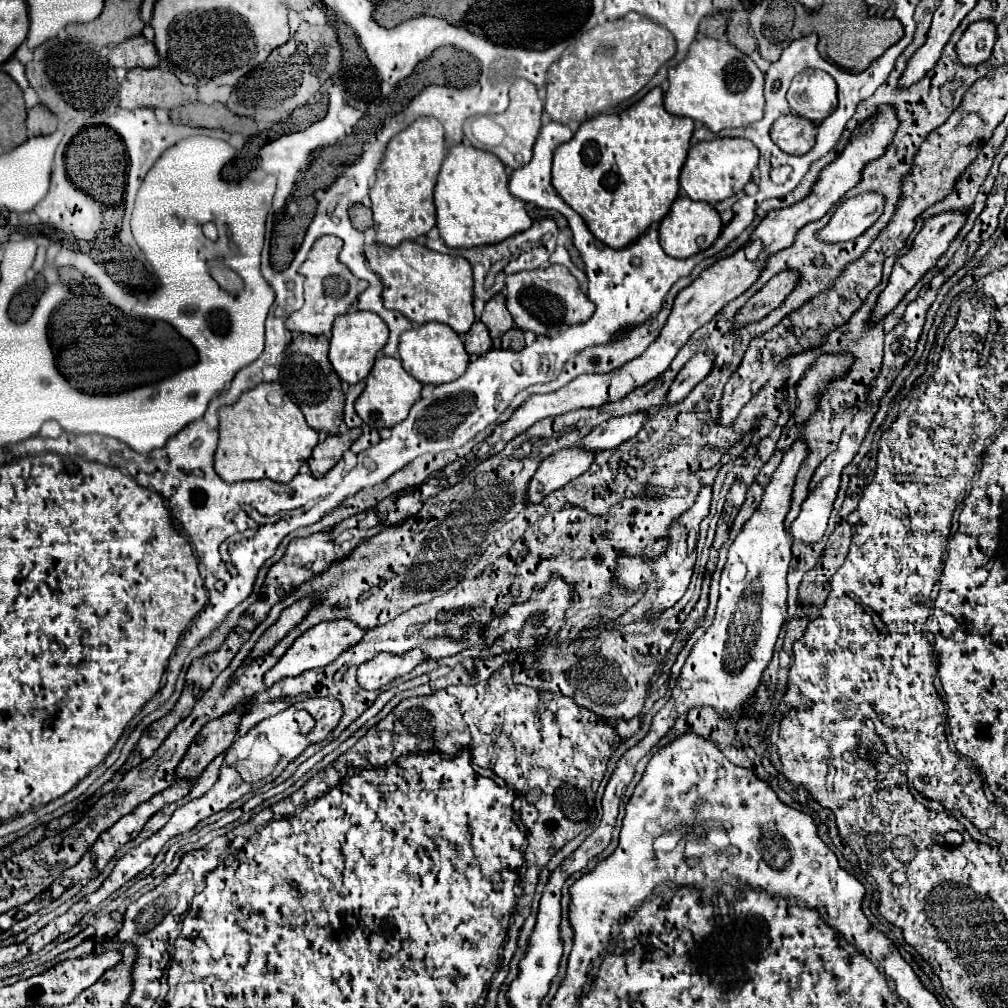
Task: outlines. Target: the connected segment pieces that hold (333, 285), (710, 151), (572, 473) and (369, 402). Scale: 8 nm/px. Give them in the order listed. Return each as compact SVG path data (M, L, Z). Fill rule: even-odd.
M321 236L313 250L309 252L309 258L301 266L301 274L305 276L305 306L291 314L285 320L287 330L291 332L303 332L303 334L331 334L331 326L335 316L345 314L347 308L357 300L357 296L367 288L367 282L353 276L345 264L339 262L339 252L343 248L343 240L337 236Z
M715 138L709 142L697 142L689 150L689 156L679 176L679 184L691 200L717 204L745 188L757 166L757 160L757 146L745 138Z
M579 446L559 450L545 458L537 470L537 474L529 482L529 502L541 502L549 492L563 488L577 476L589 470L595 452L585 452Z
M379 356L375 360L375 366L371 370L371 374L367 376L367 386L361 392L361 396L355 402L355 410L361 416L361 420L375 428L393 428L395 424L403 422L411 410L411 406L419 400L421 394L421 382L417 382L411 374L407 374L401 366L401 362L397 358L387 358L387 356Z

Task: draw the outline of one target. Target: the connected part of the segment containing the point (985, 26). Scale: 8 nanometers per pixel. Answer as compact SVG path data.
M979 20L969 24L957 44L957 56L967 66L977 66L985 62L995 46L997 28L991 20Z

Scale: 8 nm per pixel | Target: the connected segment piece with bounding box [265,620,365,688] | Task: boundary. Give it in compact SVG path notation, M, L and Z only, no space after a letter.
M333 620L333 622L321 622L321 624L313 626L311 630L301 634L295 640L295 644L285 652L285 656L277 662L277 666L267 672L265 686L269 688L269 686L273 686L275 682L279 682L285 676L299 676L305 670L327 666L327 664L335 662L337 656L341 652L345 652L347 648L351 648L353 644L357 644L363 638L363 634L365 634L365 630L361 626L357 626L357 624L353 624L351 620Z

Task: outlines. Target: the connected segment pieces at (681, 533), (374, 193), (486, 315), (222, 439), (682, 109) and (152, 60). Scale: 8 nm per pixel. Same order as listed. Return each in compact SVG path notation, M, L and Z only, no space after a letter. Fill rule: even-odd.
M717 464L715 468L709 468L709 470L697 472L697 476L701 478L699 498L693 504L693 508L689 508L677 522L673 522L673 526L669 530L669 538L671 538L669 548L667 548L667 552L659 560L645 560L641 556L639 558L619 556L617 584L621 584L621 586L625 586L629 590L635 590L641 584L647 584L647 592L639 598L639 602L629 612L625 612L621 618L613 620L613 624L625 626L625 624L629 624L633 620L643 618L643 614L647 610L653 610L651 616L657 618L663 610L671 608L687 592L687 586L689 586L689 580L691 580L691 572L693 572L693 564L695 564L695 546L697 546L697 538L699 538L699 524L709 514L709 504L711 504L711 494L713 494L713 480L715 480L719 468L721 468L721 464Z
M421 118L399 132L387 146L385 158L377 170L377 180L371 188L371 210L375 242L399 246L405 240L417 240L435 226L433 188L439 168L445 158L445 136L439 120Z
M501 294L493 296L481 314L481 322L489 328L491 338L501 338L507 330L513 328L513 318L509 316L509 310L505 306L505 298Z
M279 382L259 384L253 390L245 392L233 406L219 408L219 446L215 452L215 472L221 480L245 482L245 480L261 480L269 478L275 482L289 482L299 472L299 466L307 462L313 448L319 442L319 434L307 426L303 412L285 396L285 391Z
M703 36L691 44L687 58L679 66L669 68L669 90L665 92L665 110L673 116L687 116L695 122L701 122L715 134L723 128L747 126L763 118L763 82L765 74L755 66L755 62L749 56L745 56L725 40L713 40Z
M135 36L111 48L109 62L111 66L125 68L125 70L131 70L137 66L153 68L153 66L159 66L159 54L153 42L145 40L145 36Z

